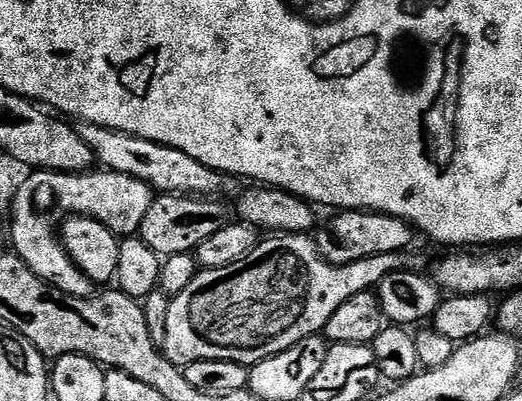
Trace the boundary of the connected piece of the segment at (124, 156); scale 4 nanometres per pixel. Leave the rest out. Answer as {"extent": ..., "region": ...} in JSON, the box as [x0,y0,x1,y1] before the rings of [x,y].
{"extent":[77,123,240,198],"region":[[[80,123],[77,131],[85,142],[85,146],[93,150],[96,161],[106,171],[141,178],[141,182],[154,188],[156,193],[186,194],[196,198],[219,198],[222,197],[222,192],[231,196],[239,188],[240,181],[236,177],[226,176],[224,172],[218,172],[197,162],[197,158],[189,158],[189,154],[181,154],[181,150],[173,150],[164,144],[154,144],[151,140],[140,136],[114,132],[111,128],[96,124]]]}

